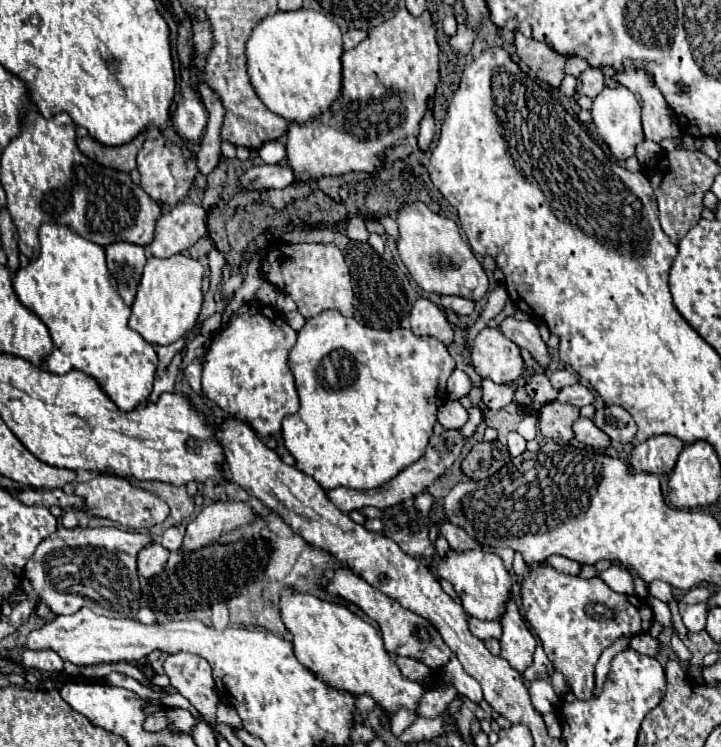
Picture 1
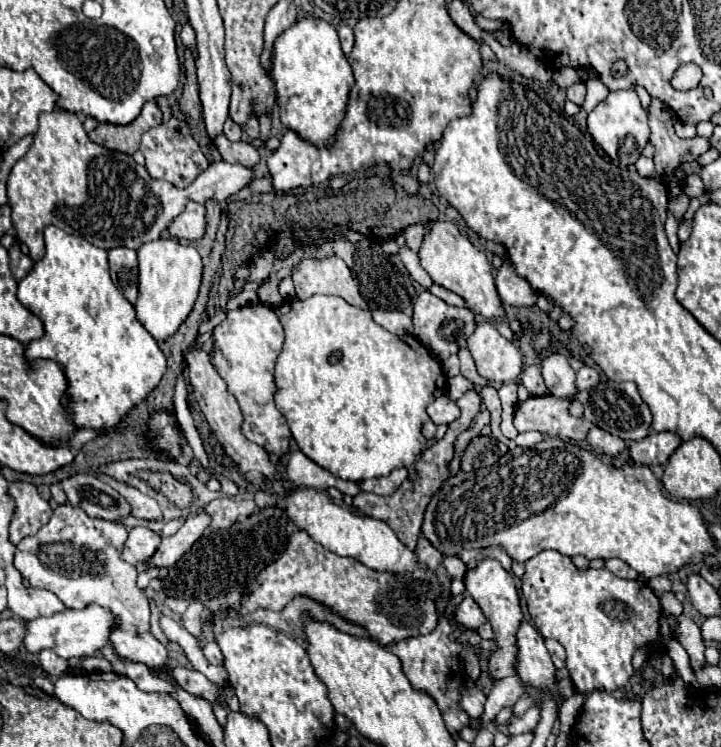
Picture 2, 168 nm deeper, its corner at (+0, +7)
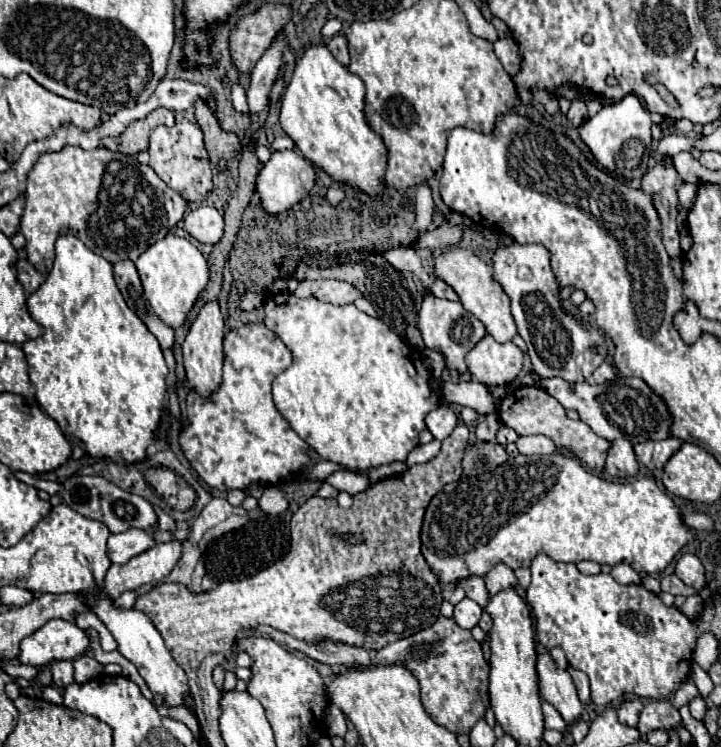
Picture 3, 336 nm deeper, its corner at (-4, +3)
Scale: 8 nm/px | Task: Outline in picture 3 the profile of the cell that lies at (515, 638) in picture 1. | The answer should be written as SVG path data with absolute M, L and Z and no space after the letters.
M549 653L537 655L537 673L541 697L561 713L567 725L573 725L583 713L583 705L571 675L565 669L559 669Z

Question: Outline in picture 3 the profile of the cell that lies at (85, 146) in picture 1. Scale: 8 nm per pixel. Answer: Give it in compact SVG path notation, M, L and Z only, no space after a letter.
M155 109L151 111L145 119L133 121L129 123L129 127L115 139L111 139L115 145L111 145L113 149L125 153L125 155L137 155L139 151L145 151L149 145L149 133L157 127L167 123L167 127L171 127L175 123L175 117L169 109Z

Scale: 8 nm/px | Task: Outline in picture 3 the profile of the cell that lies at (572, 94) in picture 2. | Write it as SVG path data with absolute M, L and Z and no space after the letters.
M575 99L575 101L571 103L571 109L569 109L569 113L567 113L567 119L569 119L569 123L571 123L573 127L579 127L581 123L585 123L585 121L587 121L585 101Z

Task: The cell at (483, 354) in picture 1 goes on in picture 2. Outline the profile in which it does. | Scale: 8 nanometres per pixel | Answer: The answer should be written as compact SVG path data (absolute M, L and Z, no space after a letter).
M493 321L477 323L467 347L475 359L477 373L487 381L511 383L523 371L523 355L513 341L505 339Z

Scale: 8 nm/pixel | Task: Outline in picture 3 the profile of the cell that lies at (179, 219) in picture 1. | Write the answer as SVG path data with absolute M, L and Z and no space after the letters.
M199 205L185 213L183 229L191 233L199 243L215 245L223 235L223 215L209 205Z

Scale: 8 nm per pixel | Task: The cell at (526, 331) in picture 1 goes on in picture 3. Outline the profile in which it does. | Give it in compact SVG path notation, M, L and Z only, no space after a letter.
M615 377L613 381L607 381L603 385L589 385L589 383L575 383L575 387L571 387L569 383L563 383L563 379L541 379L539 383L541 389L545 389L549 395L553 395L565 409L575 409L581 417L581 421L585 421L599 437L615 441L615 439L627 439L633 445L641 443L641 441L649 441L649 439L667 439L671 437L671 423L673 417L669 413L667 403L639 377Z

